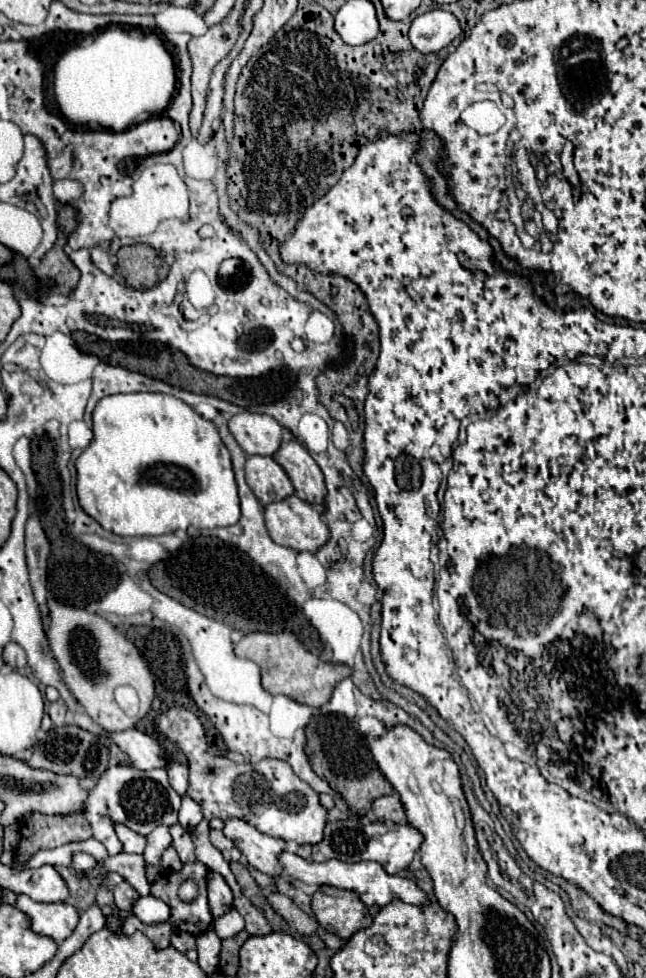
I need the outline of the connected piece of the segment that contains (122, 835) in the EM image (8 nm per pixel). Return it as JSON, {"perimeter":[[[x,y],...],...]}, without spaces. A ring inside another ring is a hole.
{"perimeter":[[[115,825],[115,831],[117,831],[119,841],[123,843],[125,853],[143,853],[143,849],[145,849],[145,837],[143,835],[127,829],[125,825]]]}

